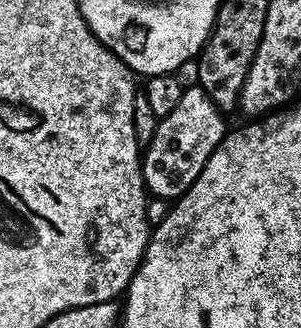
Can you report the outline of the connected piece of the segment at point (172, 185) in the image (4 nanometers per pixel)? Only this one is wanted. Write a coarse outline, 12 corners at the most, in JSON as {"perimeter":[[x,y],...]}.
{"perimeter":[[185,88],[142,153],[144,188],[179,199],[226,132],[225,114]]}

